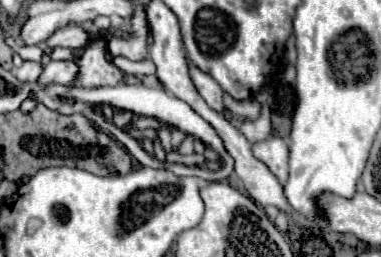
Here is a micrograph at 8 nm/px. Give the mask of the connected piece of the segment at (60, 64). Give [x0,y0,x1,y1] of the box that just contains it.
[39,61,79,85]

